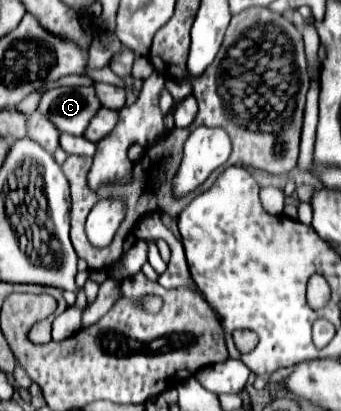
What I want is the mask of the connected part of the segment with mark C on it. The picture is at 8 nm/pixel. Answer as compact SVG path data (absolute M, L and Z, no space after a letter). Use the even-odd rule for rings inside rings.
M58 87L42 93L38 111L46 115L60 133L84 135L88 121L100 109L92 87Z

